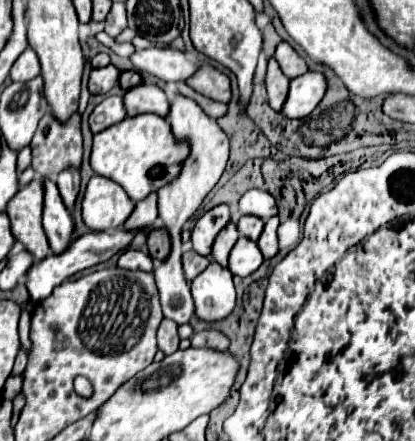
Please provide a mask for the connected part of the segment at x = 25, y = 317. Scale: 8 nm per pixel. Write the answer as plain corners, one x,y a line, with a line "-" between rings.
28,302
22,304
22,314
20,314
20,324
18,324
18,334
20,334
20,342
24,346
26,352
30,352
30,340
28,340
28,332
30,332
30,314
28,314

